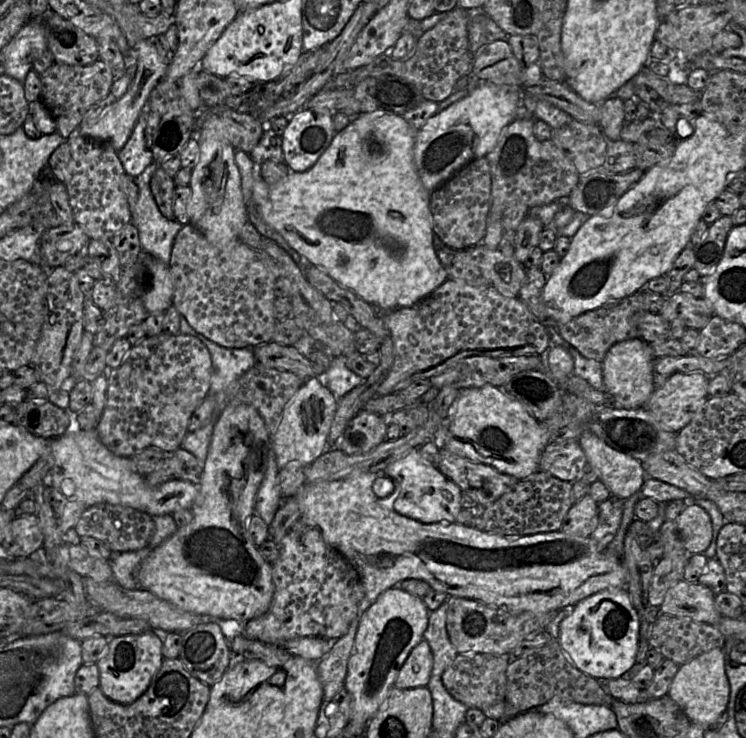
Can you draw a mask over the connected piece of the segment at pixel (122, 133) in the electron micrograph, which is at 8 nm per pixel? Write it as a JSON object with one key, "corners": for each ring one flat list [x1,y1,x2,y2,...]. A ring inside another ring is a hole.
{"corners":[[149,39,138,41,130,47,129,54,135,58,136,70,126,93,105,107,97,118,89,120,87,125,79,125,76,132,82,136,109,143,116,152,121,150,128,141,151,91,164,78,170,63,170,58,162,57]]}

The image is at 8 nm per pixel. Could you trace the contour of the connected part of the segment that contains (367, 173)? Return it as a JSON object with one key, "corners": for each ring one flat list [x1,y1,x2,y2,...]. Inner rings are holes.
{"corners":[[377,110,370,113,359,114,351,117,351,122,343,130,336,132,330,145,319,157,316,163,304,172,289,171,288,175,276,184,267,184,261,176,261,165,257,165,251,159,249,153,237,150,235,162,239,168,242,179,242,195,252,199,261,214,264,222,278,232,295,250,301,258,313,266,323,270,341,286,353,291,371,305,384,310,391,311,399,307,410,307,431,294,436,288,447,280,447,271,440,262,434,246,434,225,430,209,430,193,423,186,414,162,414,145,417,135,415,130,401,115,392,112],[374,140,379,144,379,151,371,151,368,143]]}

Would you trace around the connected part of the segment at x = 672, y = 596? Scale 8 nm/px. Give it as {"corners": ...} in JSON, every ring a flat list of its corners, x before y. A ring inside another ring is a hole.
{"corners":[[681,579,665,594,660,612,716,626,722,615,714,598,714,593,706,586]]}

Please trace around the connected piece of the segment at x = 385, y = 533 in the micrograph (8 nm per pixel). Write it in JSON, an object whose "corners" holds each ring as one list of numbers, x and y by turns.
{"corners":[[354,471,339,480,305,483,294,496,301,511,300,522,317,528,325,542,355,568,364,590,357,615,350,623,346,634,333,641,330,652,316,662,324,701,331,700,344,688,348,660,361,616,382,592,404,580,423,580,432,590,443,592,448,597,473,599,490,606,502,607,510,612,533,613,547,613,573,607,579,601,603,590,626,589,627,574,621,560,611,553,606,553,605,550,599,550,591,537,578,537,561,531,504,537,456,522,421,523,384,506,385,498,393,491,394,484,390,481,390,485,384,489,383,477,386,477,384,472]]}

